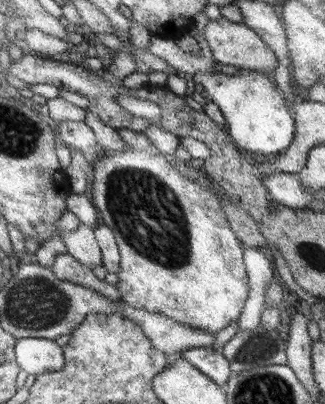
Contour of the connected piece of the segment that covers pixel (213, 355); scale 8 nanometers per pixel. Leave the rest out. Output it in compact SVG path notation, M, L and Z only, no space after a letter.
M211 347L183 350L180 358L183 361L187 360L189 364L220 387L225 388L232 376L225 356L221 351L212 350Z

